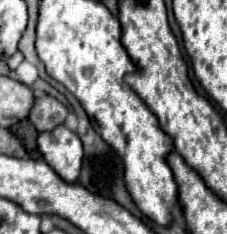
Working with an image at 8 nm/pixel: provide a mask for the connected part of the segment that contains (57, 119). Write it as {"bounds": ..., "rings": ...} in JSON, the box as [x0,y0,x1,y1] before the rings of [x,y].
{"bounds":[30,97,68,133],"rings":[[[40,97],[34,103],[34,109],[30,113],[32,125],[42,133],[42,131],[52,131],[54,127],[62,125],[66,121],[68,109],[54,97]]]}

